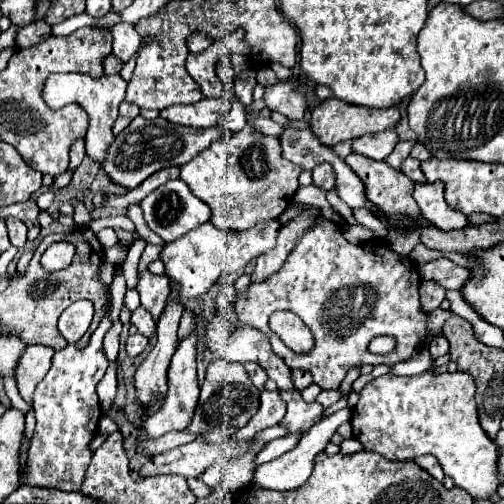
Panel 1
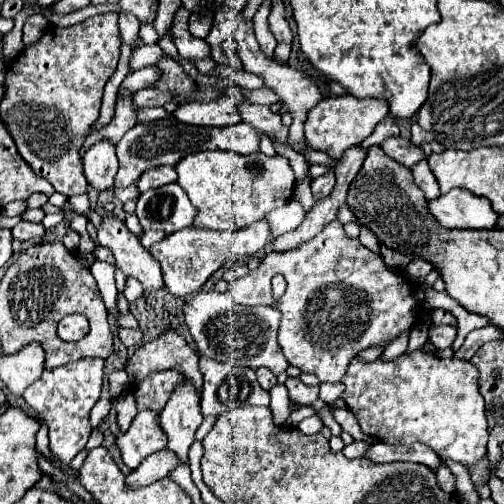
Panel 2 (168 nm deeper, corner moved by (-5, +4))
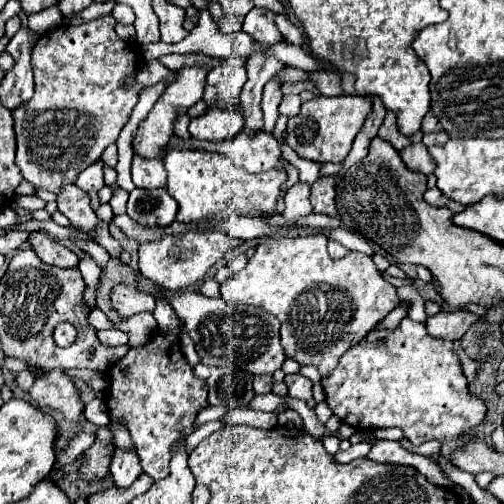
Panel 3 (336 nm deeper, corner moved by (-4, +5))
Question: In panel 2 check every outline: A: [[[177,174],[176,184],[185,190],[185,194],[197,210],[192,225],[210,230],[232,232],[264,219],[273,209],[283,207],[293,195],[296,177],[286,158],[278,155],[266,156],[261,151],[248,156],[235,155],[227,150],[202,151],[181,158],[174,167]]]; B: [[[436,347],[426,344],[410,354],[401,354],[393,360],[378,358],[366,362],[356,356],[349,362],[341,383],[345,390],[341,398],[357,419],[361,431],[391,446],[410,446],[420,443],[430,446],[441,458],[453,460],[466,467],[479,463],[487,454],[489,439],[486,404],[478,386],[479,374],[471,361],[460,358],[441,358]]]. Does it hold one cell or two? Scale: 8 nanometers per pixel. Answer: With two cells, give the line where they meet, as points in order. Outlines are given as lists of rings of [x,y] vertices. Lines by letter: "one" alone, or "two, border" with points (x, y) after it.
A: one
B: one

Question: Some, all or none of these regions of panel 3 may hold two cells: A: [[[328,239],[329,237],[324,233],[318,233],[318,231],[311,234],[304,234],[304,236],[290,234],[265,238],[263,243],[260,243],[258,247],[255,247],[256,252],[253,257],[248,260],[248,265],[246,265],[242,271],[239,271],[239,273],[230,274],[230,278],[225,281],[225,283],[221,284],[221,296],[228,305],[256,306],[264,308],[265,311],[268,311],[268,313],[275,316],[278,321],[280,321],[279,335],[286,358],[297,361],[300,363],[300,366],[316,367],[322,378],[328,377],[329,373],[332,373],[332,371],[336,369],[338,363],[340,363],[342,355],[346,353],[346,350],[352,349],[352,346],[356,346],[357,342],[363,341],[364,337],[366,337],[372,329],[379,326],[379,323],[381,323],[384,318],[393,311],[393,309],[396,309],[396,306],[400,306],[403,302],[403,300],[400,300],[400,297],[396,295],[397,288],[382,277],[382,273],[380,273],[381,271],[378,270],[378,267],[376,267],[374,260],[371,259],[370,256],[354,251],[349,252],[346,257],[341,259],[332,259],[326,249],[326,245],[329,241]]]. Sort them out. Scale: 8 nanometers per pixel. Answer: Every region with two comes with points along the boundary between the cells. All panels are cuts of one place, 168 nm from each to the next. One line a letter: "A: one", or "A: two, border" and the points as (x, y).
A: one

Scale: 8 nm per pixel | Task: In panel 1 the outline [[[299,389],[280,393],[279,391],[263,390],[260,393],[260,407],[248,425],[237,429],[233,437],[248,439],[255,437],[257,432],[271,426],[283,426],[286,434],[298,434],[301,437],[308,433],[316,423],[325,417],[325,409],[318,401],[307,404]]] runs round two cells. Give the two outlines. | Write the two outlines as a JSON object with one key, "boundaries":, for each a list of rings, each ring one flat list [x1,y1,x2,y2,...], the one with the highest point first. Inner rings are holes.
{"boundaries":[[[292,389,281,393,285,402,285,414,279,426,283,426,286,434,298,434,301,437,308,433,316,423,325,417,325,409,318,401,307,404,299,389]],[[263,390,260,393,260,407,248,425,237,429,233,437,248,439,255,437,257,432,279,425,285,414,285,402,279,391]]]}

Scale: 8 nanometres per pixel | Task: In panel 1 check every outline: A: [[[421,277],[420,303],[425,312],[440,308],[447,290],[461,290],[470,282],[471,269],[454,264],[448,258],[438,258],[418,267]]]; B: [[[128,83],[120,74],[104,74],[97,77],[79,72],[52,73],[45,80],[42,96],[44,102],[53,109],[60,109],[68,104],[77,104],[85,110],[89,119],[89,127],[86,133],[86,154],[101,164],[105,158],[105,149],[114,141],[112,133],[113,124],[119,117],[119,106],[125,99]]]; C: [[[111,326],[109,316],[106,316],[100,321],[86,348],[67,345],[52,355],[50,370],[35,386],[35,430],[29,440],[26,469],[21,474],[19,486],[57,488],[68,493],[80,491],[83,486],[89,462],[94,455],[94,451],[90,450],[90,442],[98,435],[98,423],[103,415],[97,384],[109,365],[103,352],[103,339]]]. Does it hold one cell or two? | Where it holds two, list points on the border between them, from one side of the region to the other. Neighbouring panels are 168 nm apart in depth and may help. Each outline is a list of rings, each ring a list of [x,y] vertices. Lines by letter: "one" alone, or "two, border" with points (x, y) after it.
A: two, border (421, 281), (423, 279), (434, 279), (447, 289)
B: one
C: one

